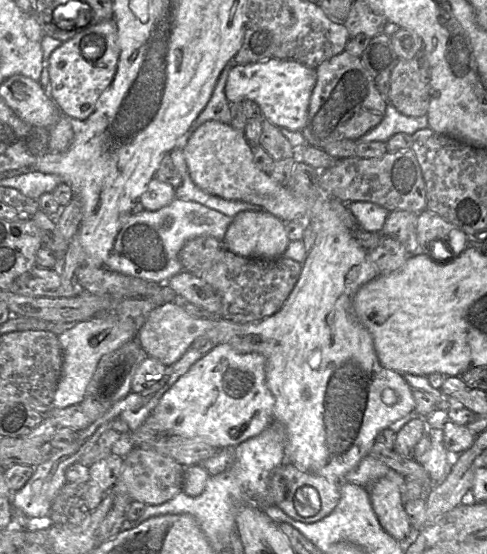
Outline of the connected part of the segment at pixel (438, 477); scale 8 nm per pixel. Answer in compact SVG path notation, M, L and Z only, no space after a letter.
M427 428L426 434L431 445L419 458L419 462L428 473L431 482L439 485L444 482L460 454L446 450L442 429Z

